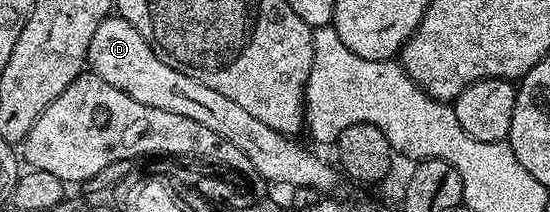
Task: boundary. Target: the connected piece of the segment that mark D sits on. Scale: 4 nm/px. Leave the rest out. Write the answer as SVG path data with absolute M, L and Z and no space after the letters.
M121 16L105 18L96 32L92 32L86 60L93 74L112 84L112 88L120 88L120 92L132 96L132 100L148 104L150 108L164 108L164 112L176 112L176 116L184 116L188 120L196 120L196 124L204 124L204 128L212 128L216 136L228 140L228 144L236 144L258 176L274 184L284 184L286 188L308 186L316 188L320 194L330 194L342 181L336 168L335 171L324 159L302 148L297 139L269 128L256 116L249 115L240 104L228 100L228 96L208 88L208 84L200 84L200 80L192 80L192 76L176 72L172 64L164 64L164 60L152 52L148 40L144 40L144 36L140 36L140 32L136 32L136 28Z

